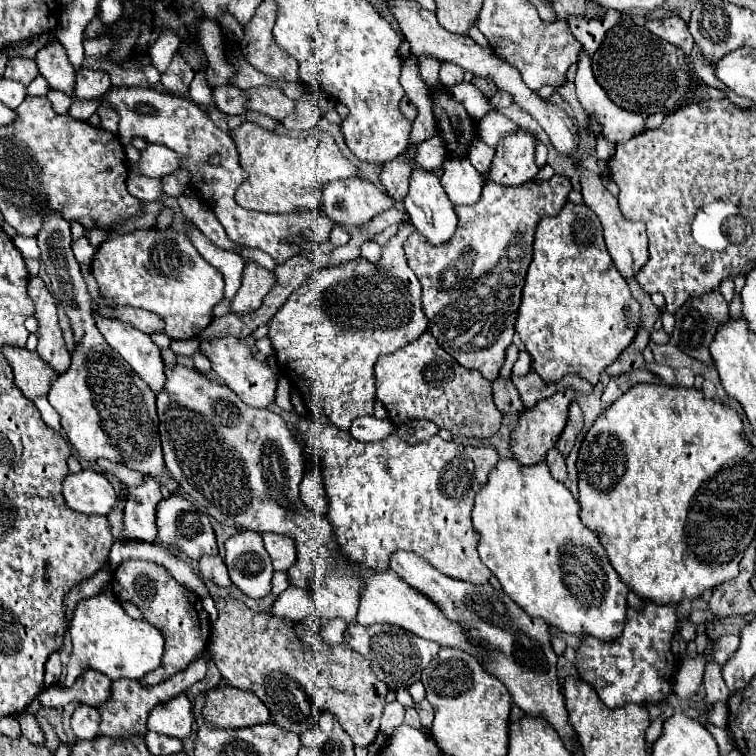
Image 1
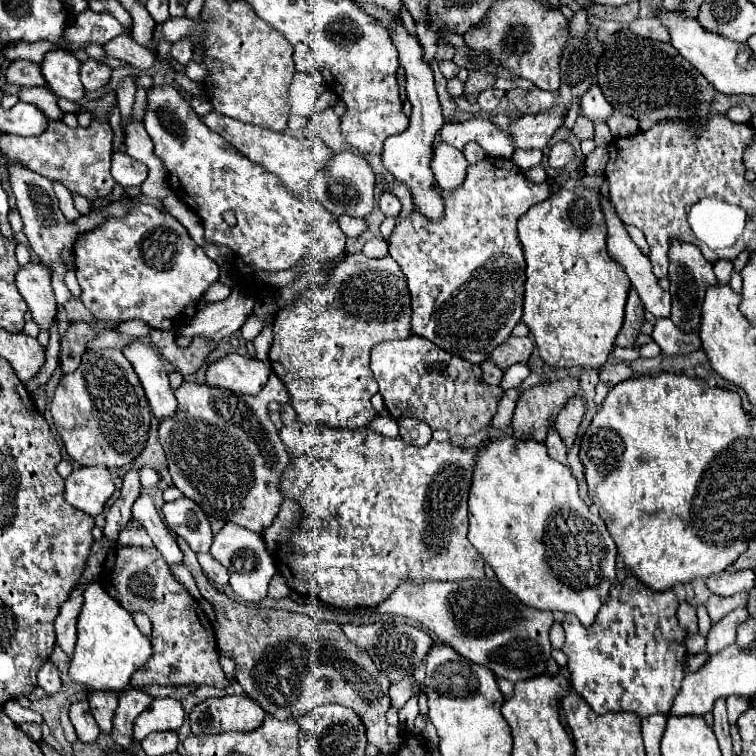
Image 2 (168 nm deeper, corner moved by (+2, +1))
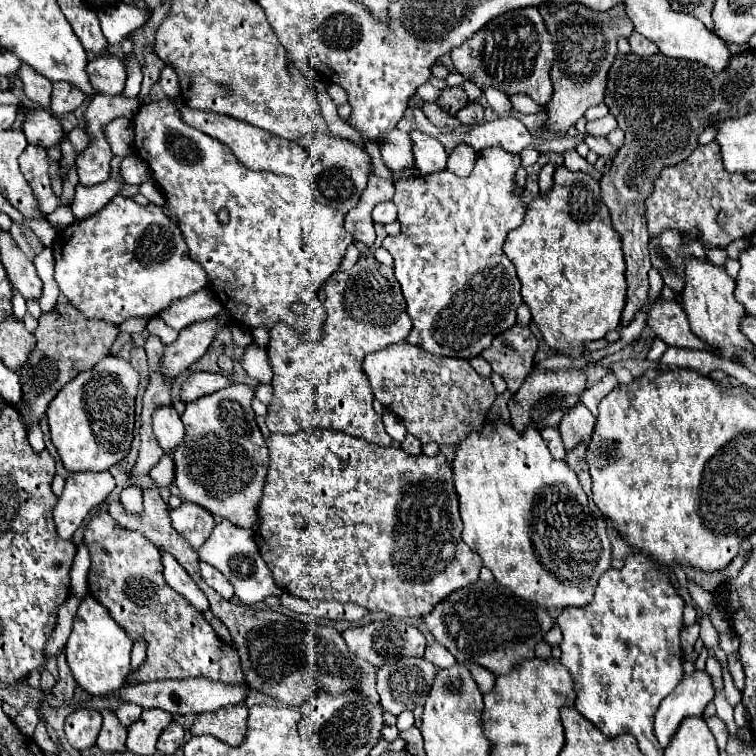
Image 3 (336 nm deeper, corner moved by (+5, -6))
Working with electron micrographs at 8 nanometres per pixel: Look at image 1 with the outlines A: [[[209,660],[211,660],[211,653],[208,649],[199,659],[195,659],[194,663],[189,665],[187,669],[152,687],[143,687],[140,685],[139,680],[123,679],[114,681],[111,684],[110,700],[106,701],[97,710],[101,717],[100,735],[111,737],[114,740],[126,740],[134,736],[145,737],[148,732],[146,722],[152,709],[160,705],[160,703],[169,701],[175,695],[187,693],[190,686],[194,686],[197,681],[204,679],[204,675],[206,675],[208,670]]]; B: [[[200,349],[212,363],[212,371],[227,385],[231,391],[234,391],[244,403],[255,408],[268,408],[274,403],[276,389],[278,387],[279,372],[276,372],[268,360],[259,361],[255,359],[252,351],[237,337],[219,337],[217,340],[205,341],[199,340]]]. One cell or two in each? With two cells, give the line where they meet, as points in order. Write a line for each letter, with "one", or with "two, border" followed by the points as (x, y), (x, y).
A: one
B: one

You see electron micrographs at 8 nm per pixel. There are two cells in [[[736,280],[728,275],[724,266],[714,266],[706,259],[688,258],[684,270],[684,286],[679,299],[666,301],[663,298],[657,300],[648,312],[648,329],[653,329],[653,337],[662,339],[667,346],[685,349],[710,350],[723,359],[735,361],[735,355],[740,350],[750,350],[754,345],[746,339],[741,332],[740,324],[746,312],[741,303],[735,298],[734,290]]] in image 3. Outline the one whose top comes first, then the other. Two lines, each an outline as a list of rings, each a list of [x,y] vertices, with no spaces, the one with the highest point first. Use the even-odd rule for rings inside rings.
[[[688,258],[684,270],[684,286],[679,298],[687,314],[691,330],[698,339],[710,345],[718,356],[735,361],[740,350],[750,350],[754,345],[741,332],[740,324],[746,312],[735,298],[736,280],[728,275],[724,266],[714,266],[706,259]]]
[[[679,299],[657,300],[648,312],[647,327],[649,331],[655,331],[653,337],[662,339],[667,346],[715,352],[710,345],[705,344],[693,333]]]

